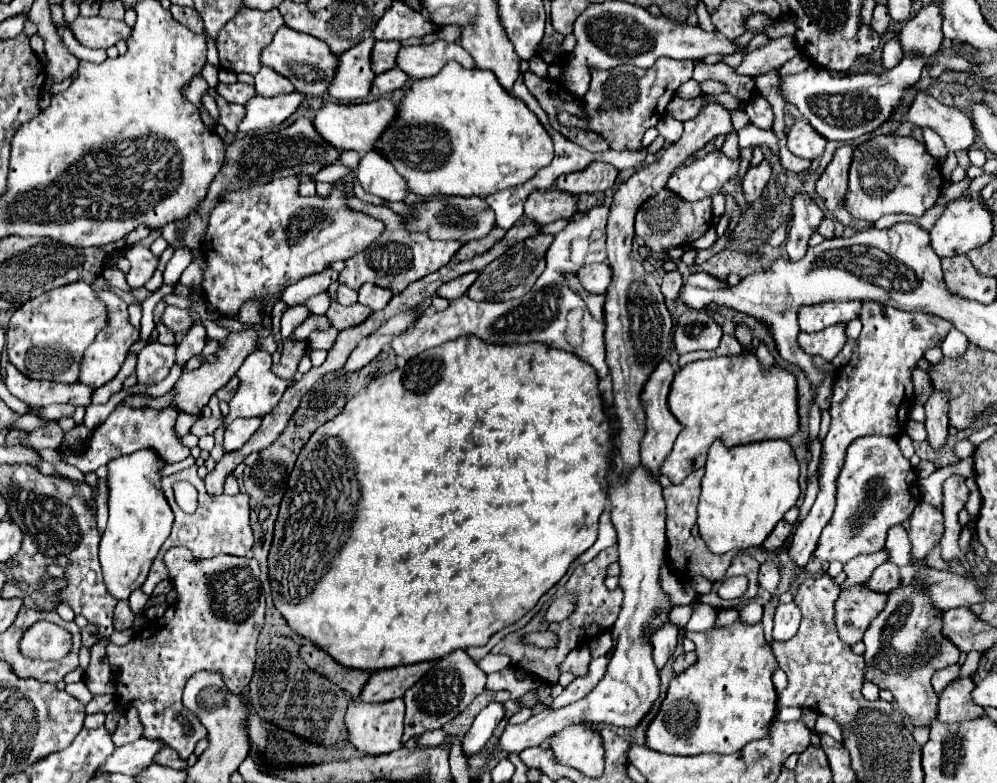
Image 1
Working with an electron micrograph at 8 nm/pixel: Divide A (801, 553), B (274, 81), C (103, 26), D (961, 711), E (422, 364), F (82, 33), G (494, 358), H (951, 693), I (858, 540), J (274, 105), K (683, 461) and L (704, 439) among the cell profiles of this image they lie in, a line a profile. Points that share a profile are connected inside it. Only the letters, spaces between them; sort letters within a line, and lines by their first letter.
A
B
C F
D H
E G
I
J
K L

